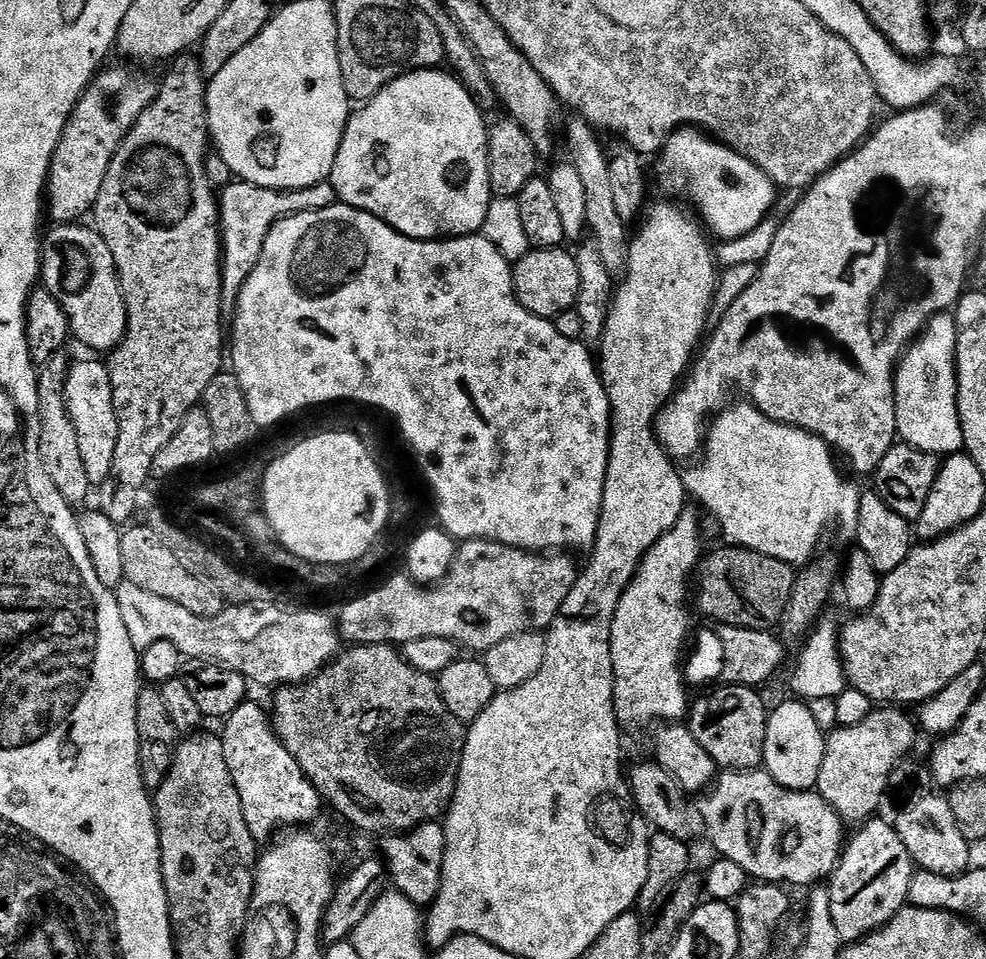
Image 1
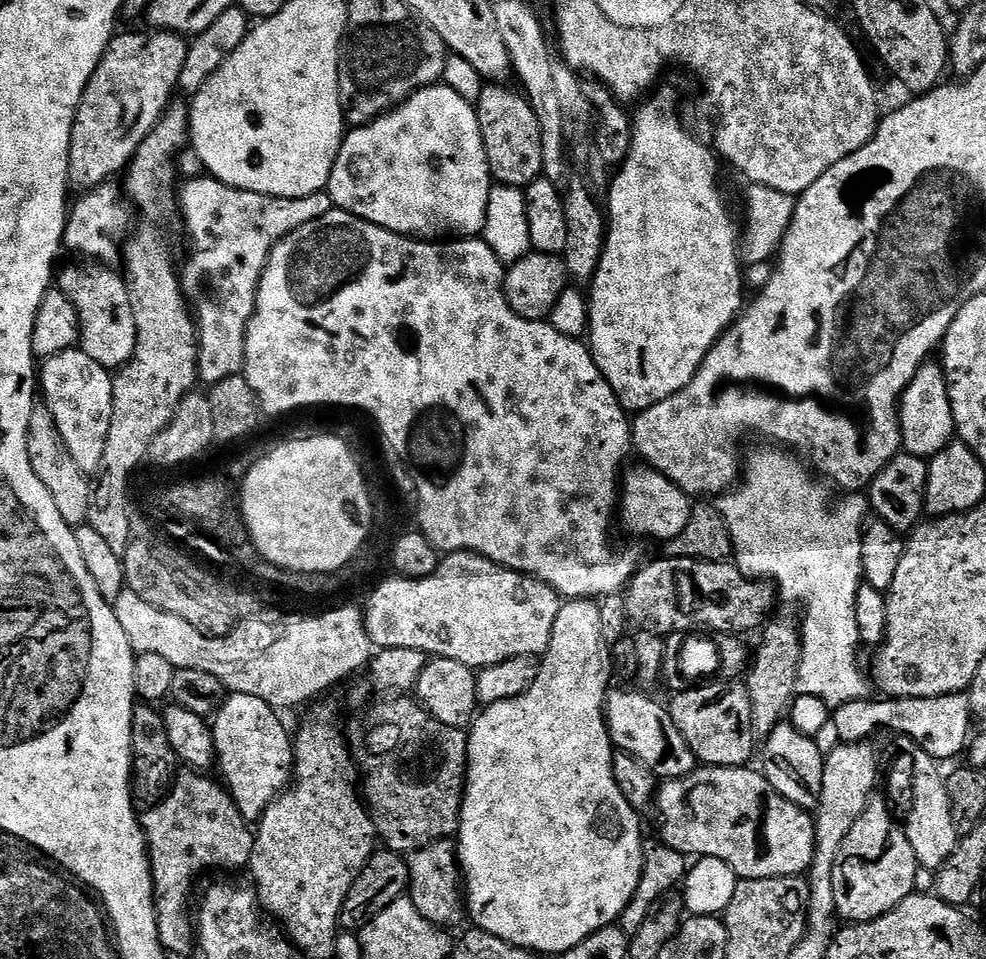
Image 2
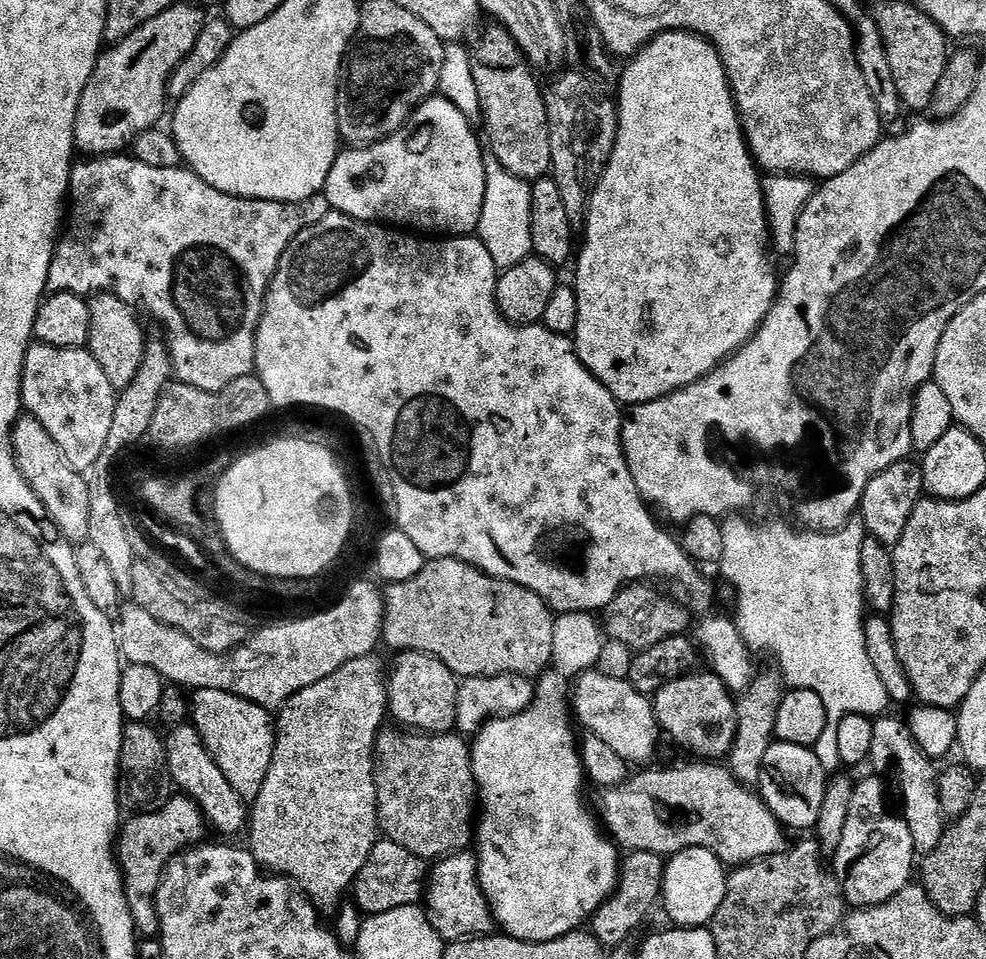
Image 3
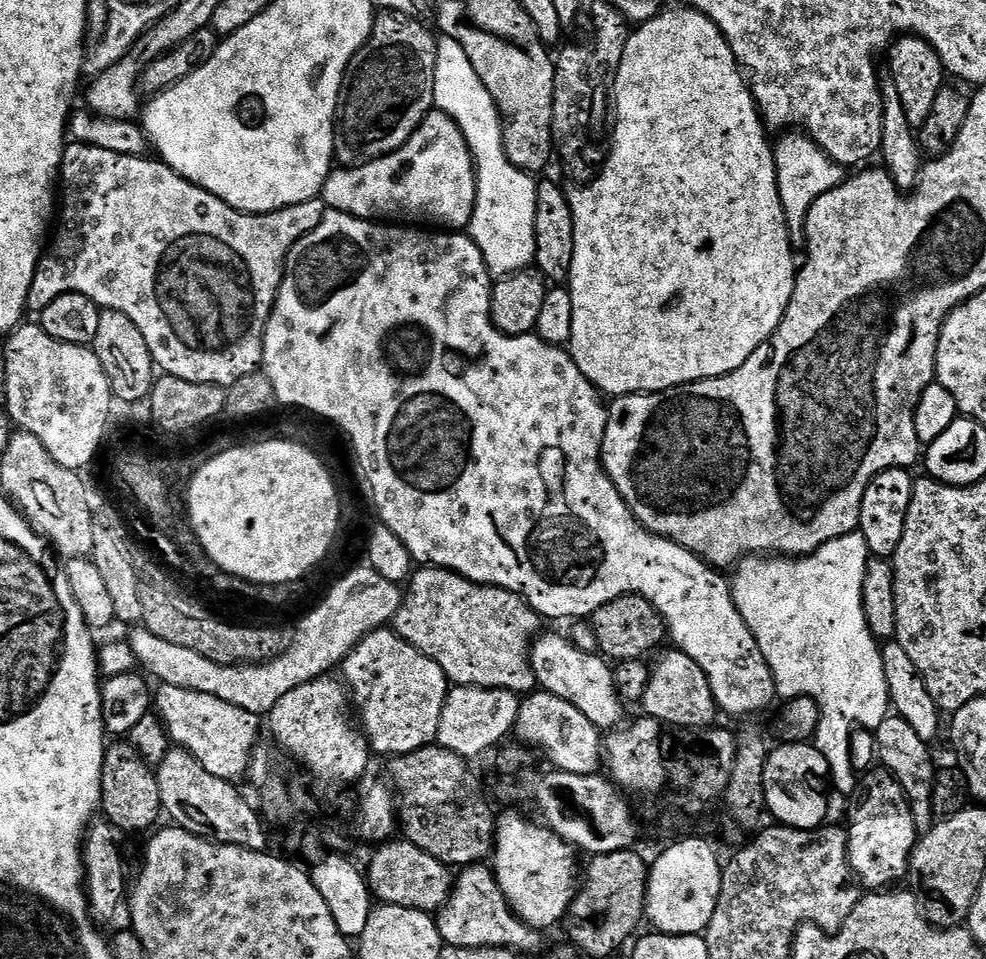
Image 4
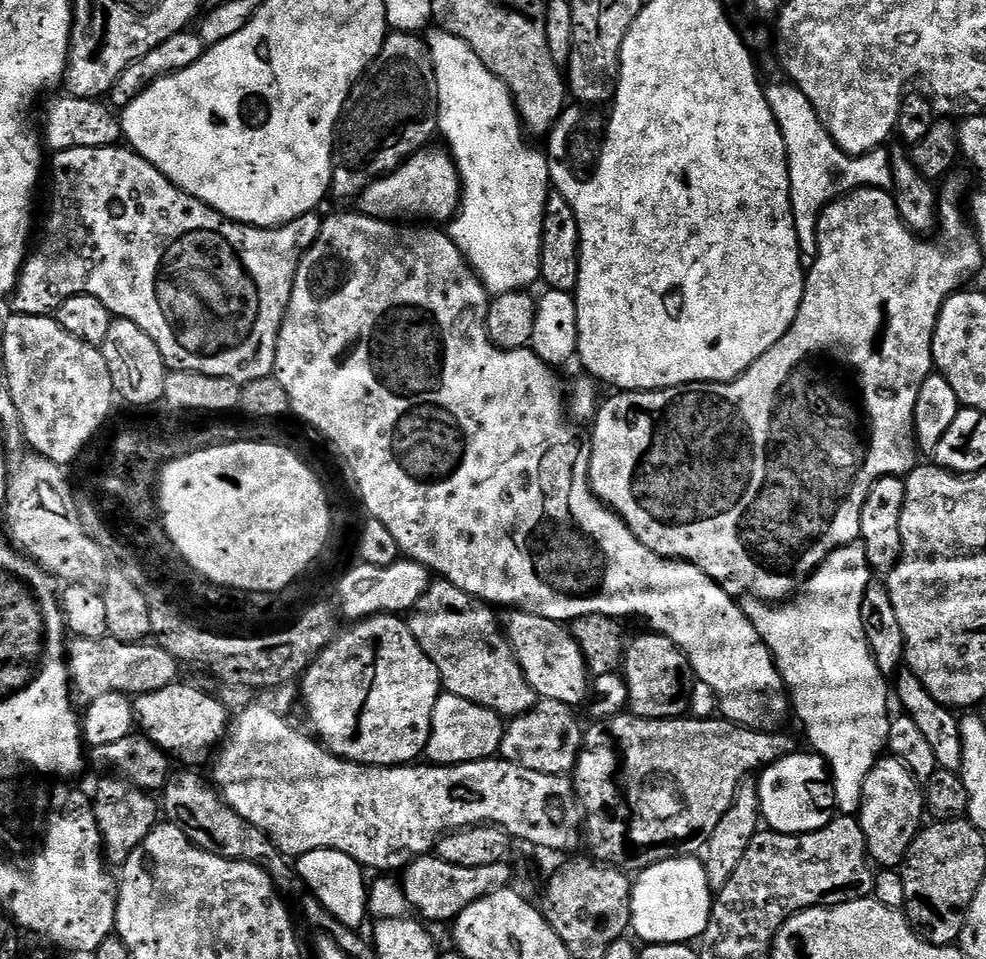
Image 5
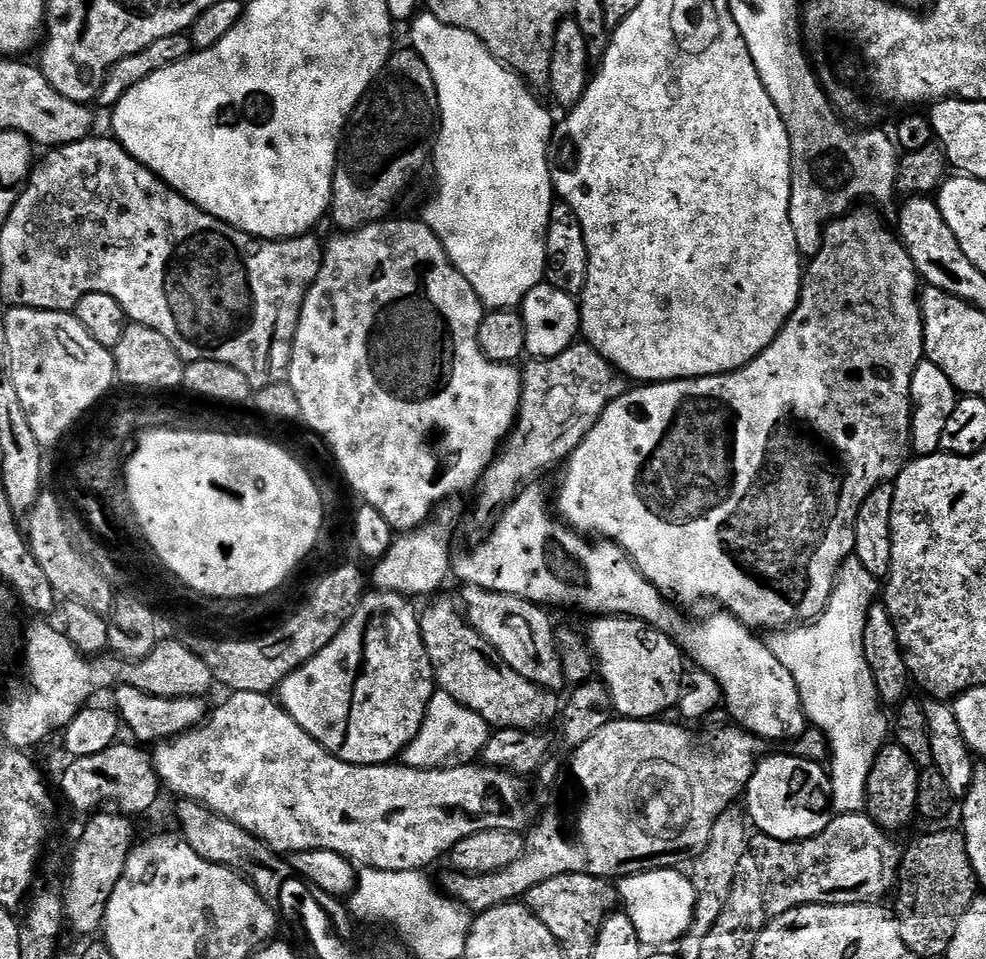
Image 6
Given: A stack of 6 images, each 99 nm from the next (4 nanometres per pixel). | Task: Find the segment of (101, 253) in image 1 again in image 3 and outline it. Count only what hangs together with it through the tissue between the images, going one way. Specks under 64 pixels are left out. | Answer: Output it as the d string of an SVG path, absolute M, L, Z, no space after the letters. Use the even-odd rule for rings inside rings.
M108 292L99 293L88 300L90 318L92 319L92 333L88 339L87 349L93 358L102 366L106 378L110 378L110 386L123 390L134 382L134 374L142 366L146 335L140 325L141 317L133 305L122 302L122 298L111 296Z

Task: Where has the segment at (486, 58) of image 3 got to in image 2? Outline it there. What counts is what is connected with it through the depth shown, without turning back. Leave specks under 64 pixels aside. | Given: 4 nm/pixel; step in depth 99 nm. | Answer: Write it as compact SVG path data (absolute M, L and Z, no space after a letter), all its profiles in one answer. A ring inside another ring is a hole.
M504 82L485 83L482 94L474 101L476 117L482 130L482 142L486 150L486 162L497 185L525 189L530 182L541 179L542 130L538 118L523 91L507 88Z

